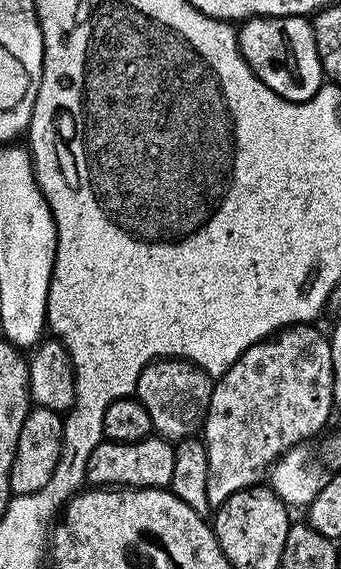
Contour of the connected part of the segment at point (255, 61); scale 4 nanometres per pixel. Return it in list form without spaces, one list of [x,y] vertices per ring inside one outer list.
[[[255,17],[248,18],[238,30],[239,49],[250,69],[271,91],[281,95],[287,101],[307,102],[322,89],[325,78],[317,55],[316,37],[307,17]]]

